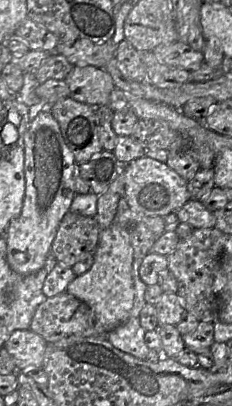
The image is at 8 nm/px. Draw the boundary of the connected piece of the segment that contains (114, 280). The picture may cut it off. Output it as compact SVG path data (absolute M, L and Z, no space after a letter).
M111 225L101 231L91 268L77 276L66 289L67 293L89 306L96 321L104 327L107 333L125 323L130 316L135 299L133 260L133 248L127 233L118 225Z

